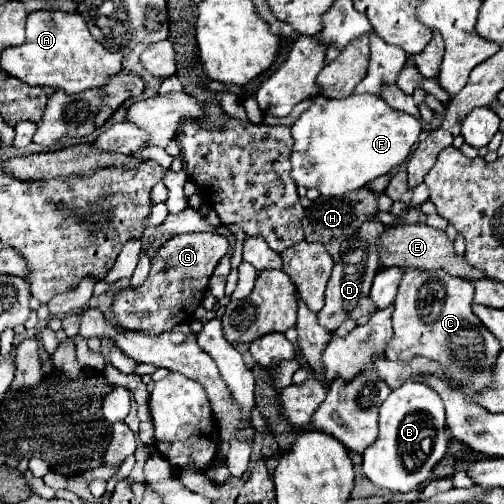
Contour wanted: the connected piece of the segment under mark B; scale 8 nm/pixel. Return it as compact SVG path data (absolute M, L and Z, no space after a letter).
M404 382L386 398L380 408L380 432L372 446L366 448L364 474L376 486L392 492L410 492L424 484L432 468L446 454L446 422L440 396L422 382Z

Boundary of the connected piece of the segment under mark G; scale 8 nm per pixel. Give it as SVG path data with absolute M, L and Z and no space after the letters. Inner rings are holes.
M210 232L180 234L168 240L152 258L152 270L146 282L140 288L126 288L114 296L112 312L118 326L158 336L160 332L172 330L176 324L190 322L196 308L204 300L208 280L224 252L224 236Z

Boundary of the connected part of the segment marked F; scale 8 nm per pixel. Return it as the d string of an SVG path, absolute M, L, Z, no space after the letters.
M352 94L342 100L316 100L292 124L292 178L298 186L318 188L322 196L354 192L400 166L420 132L414 116L390 108L382 98Z

